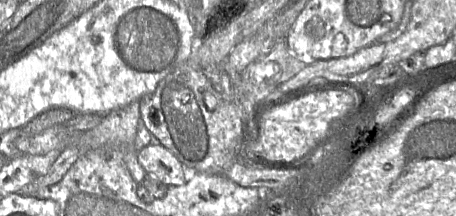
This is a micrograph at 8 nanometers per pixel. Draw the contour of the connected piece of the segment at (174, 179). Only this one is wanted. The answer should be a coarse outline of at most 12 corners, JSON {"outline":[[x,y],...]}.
{"outline":[[153,135],[138,151],[146,173],[167,186],[190,173]]}

